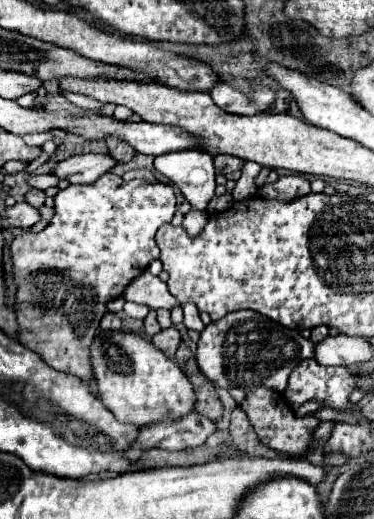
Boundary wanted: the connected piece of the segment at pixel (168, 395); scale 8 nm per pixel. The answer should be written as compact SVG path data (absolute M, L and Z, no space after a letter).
M99 331L89 347L93 377L101 403L121 421L139 427L161 419L177 419L193 411L195 393L187 375L159 351L149 337L131 331Z

